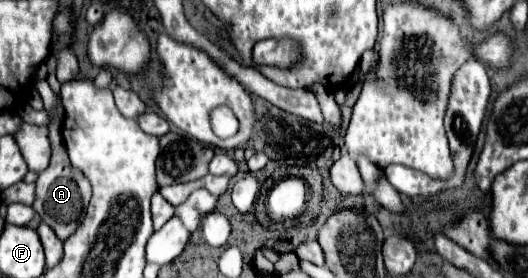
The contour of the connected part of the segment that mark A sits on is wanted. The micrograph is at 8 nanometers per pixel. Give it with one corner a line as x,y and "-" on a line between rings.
54,117
50,123
48,123
48,139
50,139
50,149
52,149
52,157
50,157
50,165
38,173
38,179
36,179
36,199
32,203
34,211
42,217
44,223
48,223
56,235
66,241
74,231
76,231
76,225
82,221
84,217
84,193
86,197
90,195
90,181
76,169
70,165
68,161
68,153
64,149
64,143
62,143
62,137
60,137
60,119

